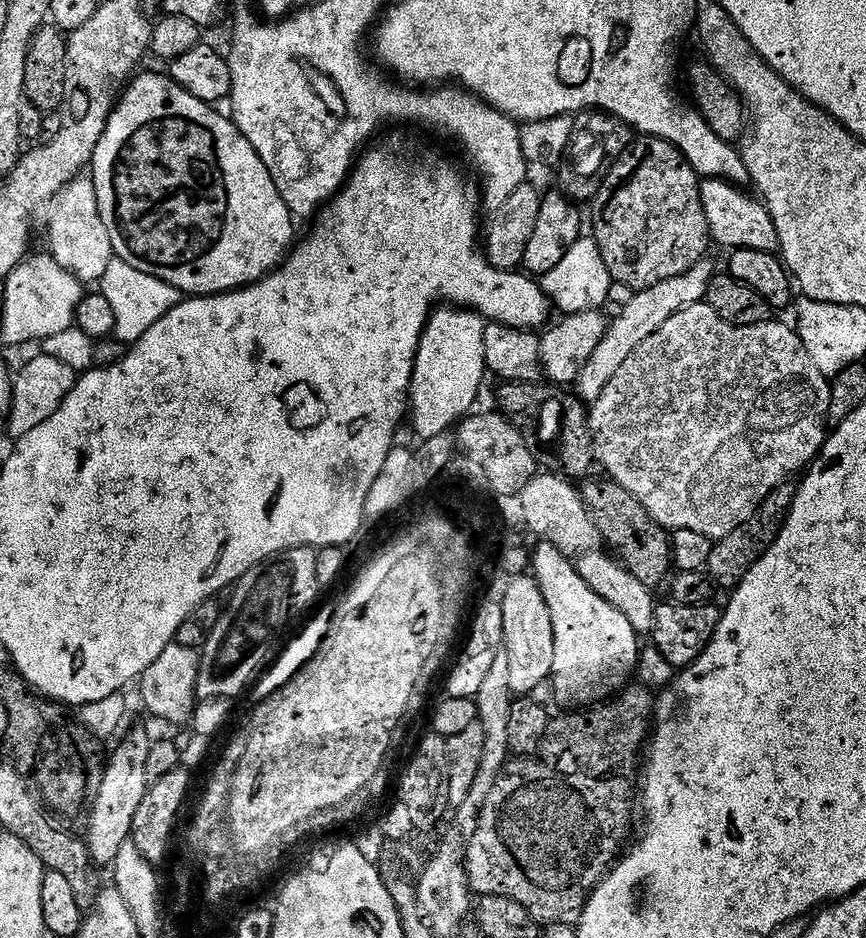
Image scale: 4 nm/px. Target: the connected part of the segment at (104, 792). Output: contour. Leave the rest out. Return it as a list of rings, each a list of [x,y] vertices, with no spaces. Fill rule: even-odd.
[[[136,728],[117,746],[116,753],[107,757],[102,786],[98,786],[98,798],[94,798],[86,817],[88,852],[92,856],[92,863],[97,866],[115,864],[118,850],[122,850],[122,846],[129,843],[134,814],[138,814],[138,806],[142,806],[142,798],[146,798],[150,787],[146,774],[146,758],[150,754],[152,741],[153,737],[148,736],[146,729]]]

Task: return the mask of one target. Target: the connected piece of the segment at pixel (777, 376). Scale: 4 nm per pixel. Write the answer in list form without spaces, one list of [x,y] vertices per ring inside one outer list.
[[[701,302],[674,314],[660,329],[642,346],[622,362],[622,366],[602,394],[590,408],[590,427],[592,429],[592,447],[594,455],[601,469],[605,468],[607,475],[617,484],[622,486],[650,515],[658,521],[665,530],[695,530],[711,540],[718,541],[726,538],[726,534],[733,532],[746,518],[750,518],[758,510],[758,506],[766,497],[779,488],[781,484],[791,481],[792,475],[803,473],[820,453],[826,439],[824,424],[826,425],[826,408],[822,403],[822,388],[816,385],[817,377],[814,369],[808,363],[808,355],[800,341],[795,327],[788,324],[751,324],[738,326],[728,324],[706,302]]]

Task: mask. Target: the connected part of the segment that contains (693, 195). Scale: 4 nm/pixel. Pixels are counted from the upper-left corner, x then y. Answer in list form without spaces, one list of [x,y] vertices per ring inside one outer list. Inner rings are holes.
[[[641,135],[633,139],[627,150],[610,165],[596,199],[591,201],[592,232],[591,239],[596,241],[602,254],[602,262],[606,262],[606,270],[610,270],[613,281],[617,285],[625,284],[628,290],[639,290],[658,286],[658,282],[666,282],[670,278],[678,278],[678,274],[686,274],[699,260],[709,255],[706,214],[700,201],[701,177],[686,162],[686,158],[673,144],[659,140],[656,136]]]

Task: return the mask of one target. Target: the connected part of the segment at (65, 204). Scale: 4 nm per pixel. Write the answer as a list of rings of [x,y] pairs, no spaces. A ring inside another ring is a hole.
[[[91,179],[71,180],[61,190],[51,208],[52,221],[48,224],[48,244],[52,247],[49,248],[50,255],[58,262],[60,268],[74,274],[81,282],[103,281],[106,266],[113,260],[114,253],[110,234],[106,234],[106,226],[102,226],[98,198]]]

